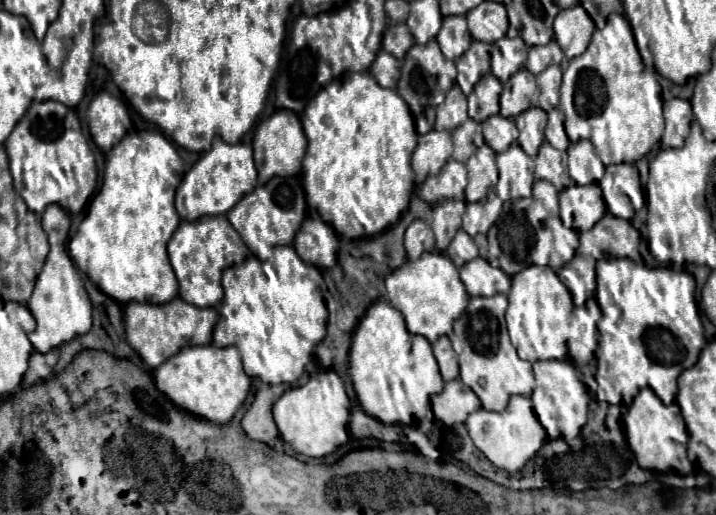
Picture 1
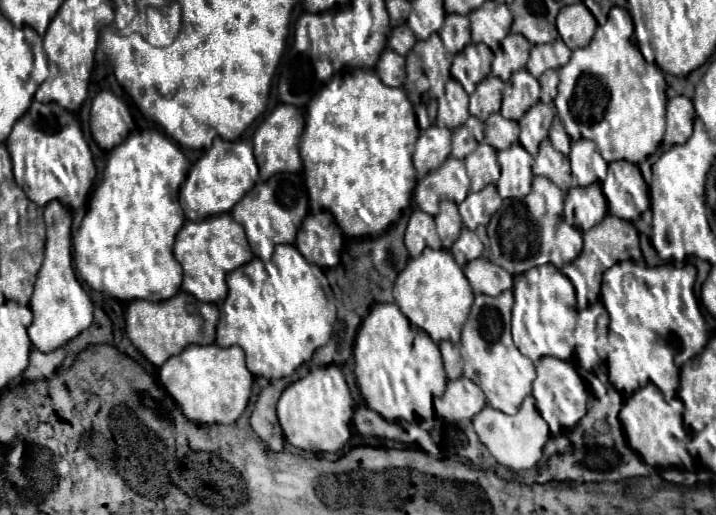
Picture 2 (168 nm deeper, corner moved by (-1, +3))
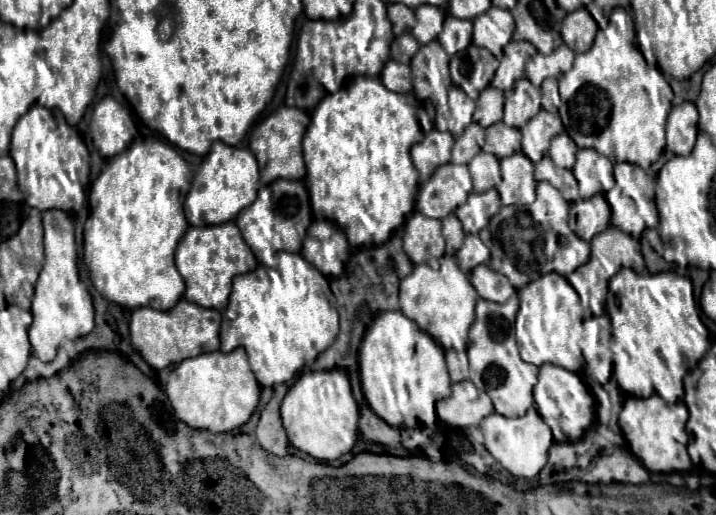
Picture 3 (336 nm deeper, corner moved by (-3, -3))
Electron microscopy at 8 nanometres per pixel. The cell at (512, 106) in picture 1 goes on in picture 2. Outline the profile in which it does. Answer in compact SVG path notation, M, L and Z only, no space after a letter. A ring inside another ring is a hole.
M519 70L511 76L503 92L501 116L509 120L521 120L523 114L537 102L539 102L539 82L527 70Z

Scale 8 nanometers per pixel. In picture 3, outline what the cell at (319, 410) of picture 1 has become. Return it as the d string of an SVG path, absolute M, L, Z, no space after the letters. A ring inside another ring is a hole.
M343 370L305 372L289 388L281 404L281 420L291 446L319 460L337 460L353 448L357 440L357 418L359 408Z

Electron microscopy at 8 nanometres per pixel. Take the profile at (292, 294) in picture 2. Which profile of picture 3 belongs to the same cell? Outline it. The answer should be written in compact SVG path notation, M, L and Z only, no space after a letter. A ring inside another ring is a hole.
M281 251L276 267L267 270L257 266L233 278L233 292L221 322L221 352L231 352L237 346L245 348L257 382L273 386L293 380L307 362L333 344L337 332L339 315L329 279L301 254Z

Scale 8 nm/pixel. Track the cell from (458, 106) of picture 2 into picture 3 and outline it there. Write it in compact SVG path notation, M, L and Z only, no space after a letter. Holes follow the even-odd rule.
M451 86L449 88L449 114L453 116L455 122L451 122L451 134L453 136L461 136L463 130L473 122L471 116L473 116L473 110L475 110L475 102L457 86Z

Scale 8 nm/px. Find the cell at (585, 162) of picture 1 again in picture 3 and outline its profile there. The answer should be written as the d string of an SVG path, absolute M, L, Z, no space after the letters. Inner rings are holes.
M583 148L577 152L577 162L572 169L561 169L571 172L575 186L577 186L577 194L581 198L591 198L593 194L599 192L607 192L613 188L615 180L613 180L613 164L609 160L605 160L597 150L593 148Z

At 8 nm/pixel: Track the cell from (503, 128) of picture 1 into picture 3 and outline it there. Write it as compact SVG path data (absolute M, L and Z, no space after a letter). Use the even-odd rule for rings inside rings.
M497 122L485 128L485 152L491 152L497 158L505 158L521 150L521 132L517 128L509 128L503 122Z

